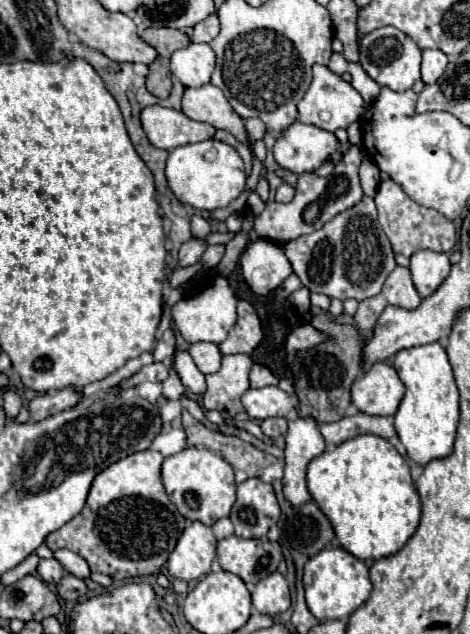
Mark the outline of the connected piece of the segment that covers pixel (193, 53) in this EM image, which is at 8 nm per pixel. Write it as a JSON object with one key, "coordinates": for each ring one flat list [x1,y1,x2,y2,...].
{"coordinates":[[190,42,172,54,170,70,186,88,200,88,210,82,214,60,214,50,208,44]]}

